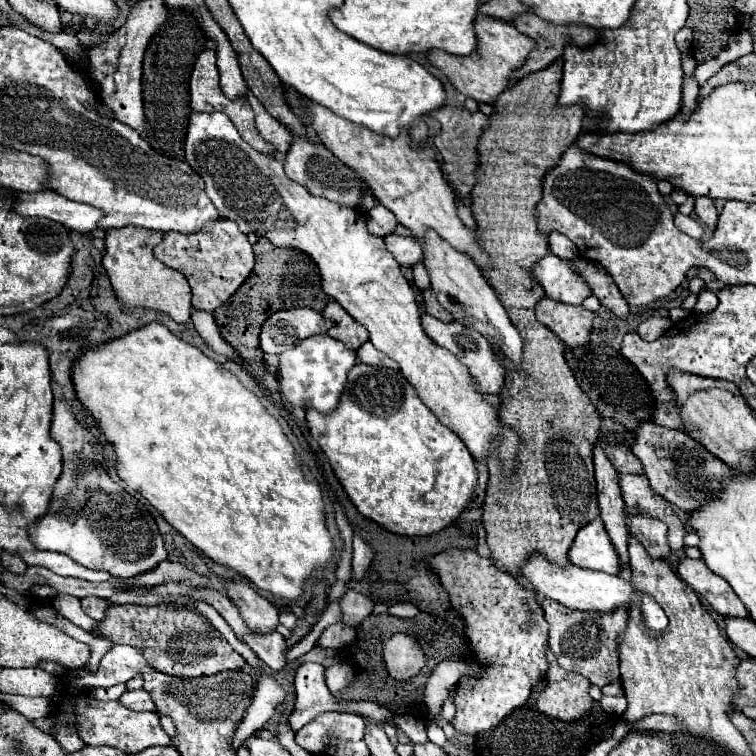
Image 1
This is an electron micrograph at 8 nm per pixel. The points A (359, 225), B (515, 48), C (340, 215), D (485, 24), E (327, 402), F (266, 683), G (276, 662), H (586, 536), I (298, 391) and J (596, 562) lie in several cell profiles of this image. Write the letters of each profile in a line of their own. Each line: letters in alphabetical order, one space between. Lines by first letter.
A C
B D
E I
F
G
H J

